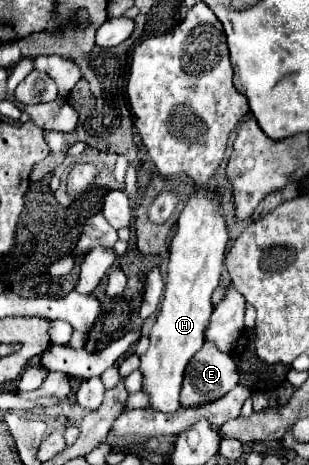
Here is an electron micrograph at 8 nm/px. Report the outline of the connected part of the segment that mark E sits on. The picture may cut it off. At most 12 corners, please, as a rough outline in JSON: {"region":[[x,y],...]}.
{"region":[[205,344],[187,364],[181,404],[225,396],[239,382],[233,358]]}

